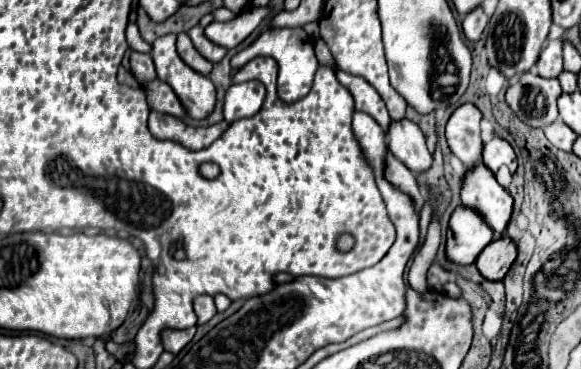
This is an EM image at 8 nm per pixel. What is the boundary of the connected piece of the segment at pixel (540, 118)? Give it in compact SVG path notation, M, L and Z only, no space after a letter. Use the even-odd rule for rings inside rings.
M525 72L507 88L505 100L525 124L541 128L559 118L555 104L559 94L561 86L557 78L543 78L535 72Z

